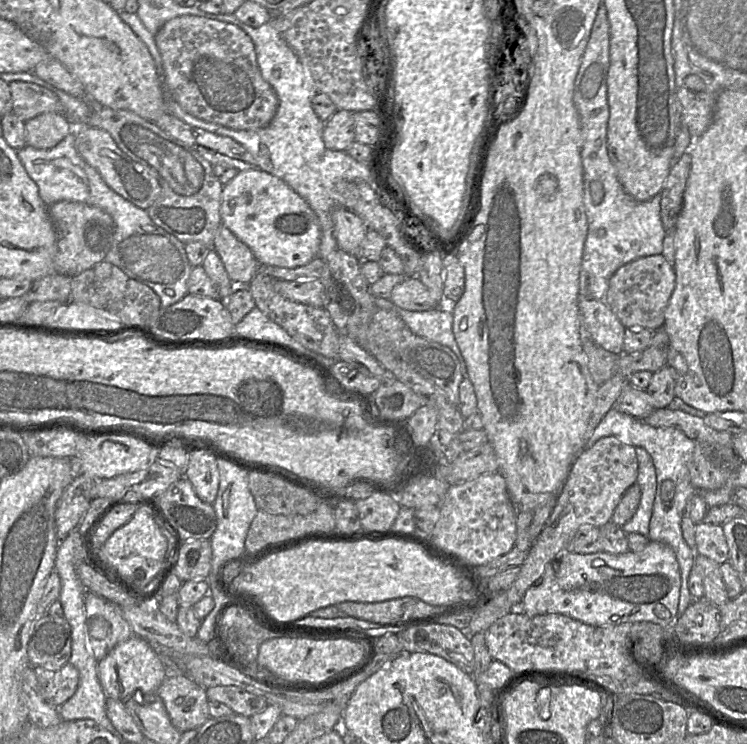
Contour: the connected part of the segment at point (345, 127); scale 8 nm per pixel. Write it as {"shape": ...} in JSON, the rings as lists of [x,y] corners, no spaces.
{"shape":[[[338,110],[325,122],[323,140],[327,148],[347,151],[355,141],[354,113],[349,110]]]}

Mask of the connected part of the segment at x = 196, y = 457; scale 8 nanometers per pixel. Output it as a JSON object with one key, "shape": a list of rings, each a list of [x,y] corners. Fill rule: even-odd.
{"shape":[[[205,449],[188,452],[188,462],[183,469],[183,476],[192,483],[202,501],[214,503],[219,490],[220,475],[217,457],[213,453]]]}

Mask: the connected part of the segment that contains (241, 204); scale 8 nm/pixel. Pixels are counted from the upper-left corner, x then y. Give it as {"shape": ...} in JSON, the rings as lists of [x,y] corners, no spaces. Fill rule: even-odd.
{"shape":[[[263,170],[239,172],[222,190],[221,223],[253,252],[260,265],[295,268],[319,253],[319,219],[286,182]]]}

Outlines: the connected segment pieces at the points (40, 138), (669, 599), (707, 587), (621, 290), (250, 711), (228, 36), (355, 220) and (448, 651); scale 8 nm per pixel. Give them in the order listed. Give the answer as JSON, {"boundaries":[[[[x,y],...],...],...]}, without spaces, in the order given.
{"boundaries":[[[[59,113],[40,114],[25,122],[26,145],[40,150],[53,148],[71,132],[70,122]]],[[[649,541],[641,552],[628,551],[620,555],[607,552],[577,554],[565,551],[547,565],[543,577],[526,591],[518,610],[528,616],[563,614],[591,626],[647,621],[673,632],[678,620],[680,587],[681,573],[675,553],[671,547],[661,542]]],[[[697,554],[694,558],[693,568],[702,576],[704,598],[717,605],[730,600],[718,563]]],[[[662,254],[646,256],[621,266],[611,277],[606,303],[616,314],[626,329],[647,328],[652,332],[663,328],[665,310],[675,289],[676,275],[674,267]]],[[[235,685],[207,688],[206,695],[209,701],[223,703],[235,714],[247,717],[263,711],[269,705],[263,696],[253,694]]],[[[183,15],[167,21],[154,35],[163,67],[163,87],[167,95],[190,115],[233,130],[267,127],[275,117],[279,98],[263,78],[250,36],[234,24],[210,18]]],[[[344,206],[334,209],[333,223],[338,248],[357,256],[360,244],[369,231],[367,224]]],[[[427,622],[396,633],[403,651],[429,653],[475,675],[474,650],[470,636],[450,625]]]]}

